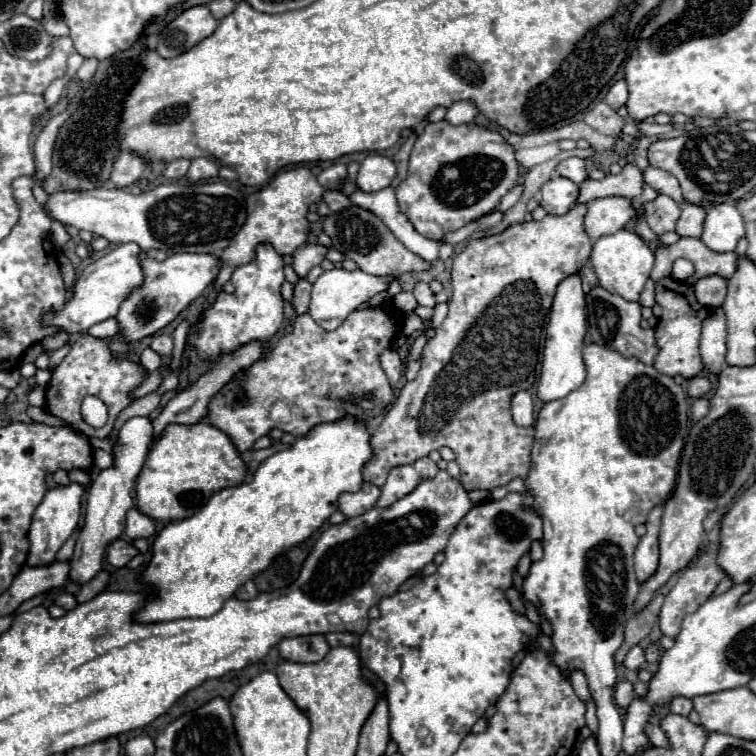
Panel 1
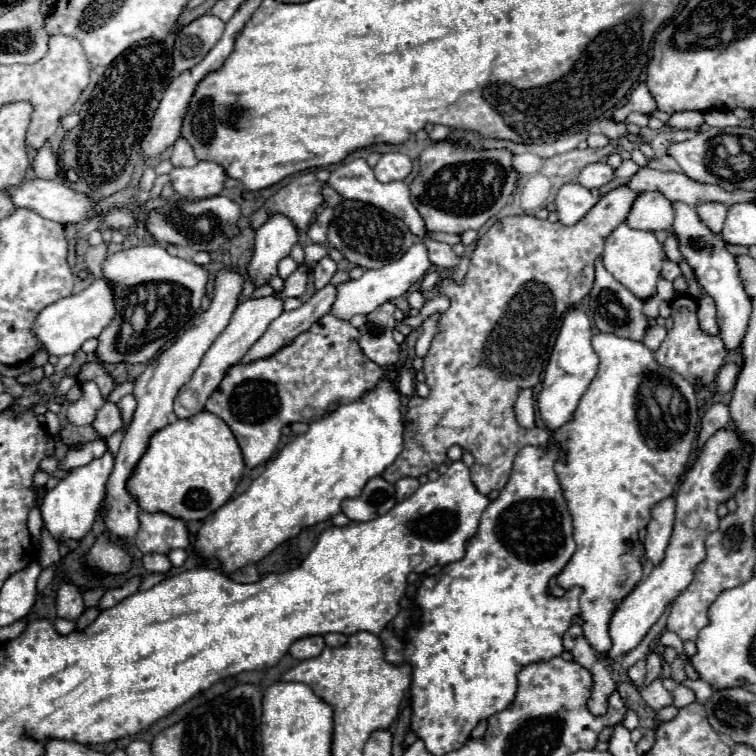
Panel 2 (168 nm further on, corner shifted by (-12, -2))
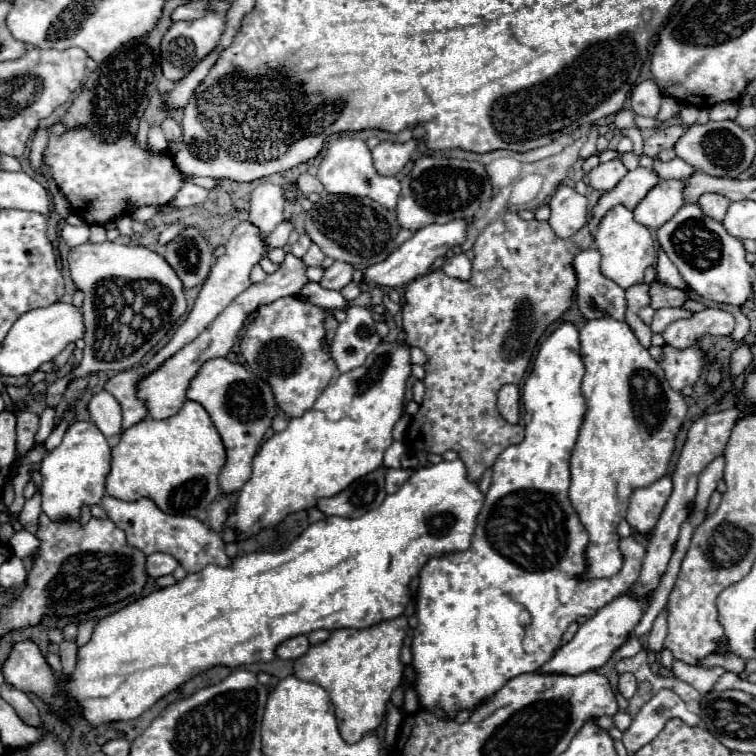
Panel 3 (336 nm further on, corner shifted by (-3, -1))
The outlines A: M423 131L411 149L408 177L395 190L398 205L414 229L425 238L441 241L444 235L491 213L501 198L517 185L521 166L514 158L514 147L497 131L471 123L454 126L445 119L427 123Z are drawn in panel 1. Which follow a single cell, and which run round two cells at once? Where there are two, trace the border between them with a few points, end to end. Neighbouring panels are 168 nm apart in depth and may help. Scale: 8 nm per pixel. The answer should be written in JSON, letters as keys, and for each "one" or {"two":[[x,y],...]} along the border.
{"A":"one"}

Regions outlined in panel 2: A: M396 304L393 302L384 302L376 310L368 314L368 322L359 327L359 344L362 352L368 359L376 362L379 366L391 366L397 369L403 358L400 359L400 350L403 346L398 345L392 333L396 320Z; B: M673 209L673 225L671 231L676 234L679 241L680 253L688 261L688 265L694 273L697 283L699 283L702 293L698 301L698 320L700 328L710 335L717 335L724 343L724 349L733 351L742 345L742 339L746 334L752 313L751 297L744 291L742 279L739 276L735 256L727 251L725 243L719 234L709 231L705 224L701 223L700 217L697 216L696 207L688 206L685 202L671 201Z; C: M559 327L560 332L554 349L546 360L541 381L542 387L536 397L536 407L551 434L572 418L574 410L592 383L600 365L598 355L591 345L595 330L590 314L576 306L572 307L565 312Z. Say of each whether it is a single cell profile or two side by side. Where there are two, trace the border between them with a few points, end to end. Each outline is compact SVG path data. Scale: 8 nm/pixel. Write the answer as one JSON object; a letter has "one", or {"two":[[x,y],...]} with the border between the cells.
{"A":"one","B":{"two":[[702,292],[706,292],[715,304],[717,334]]},"C":"one"}

